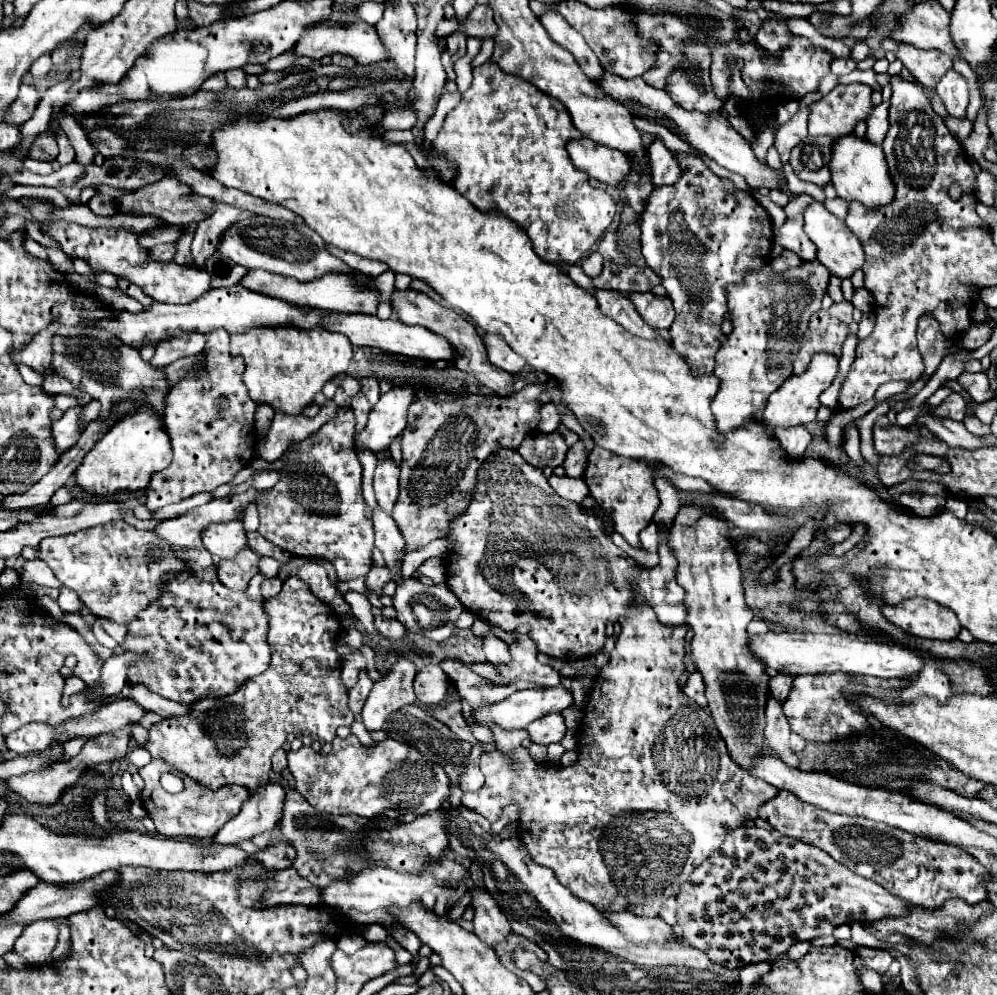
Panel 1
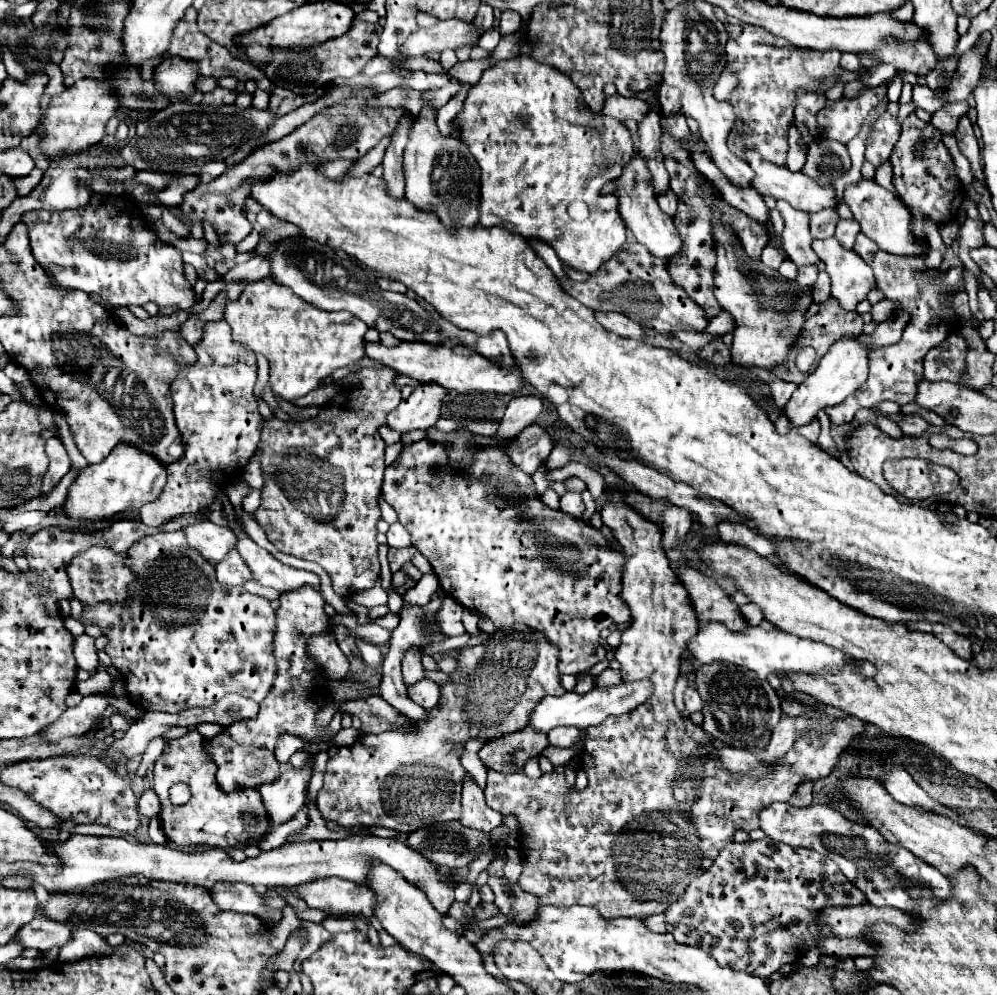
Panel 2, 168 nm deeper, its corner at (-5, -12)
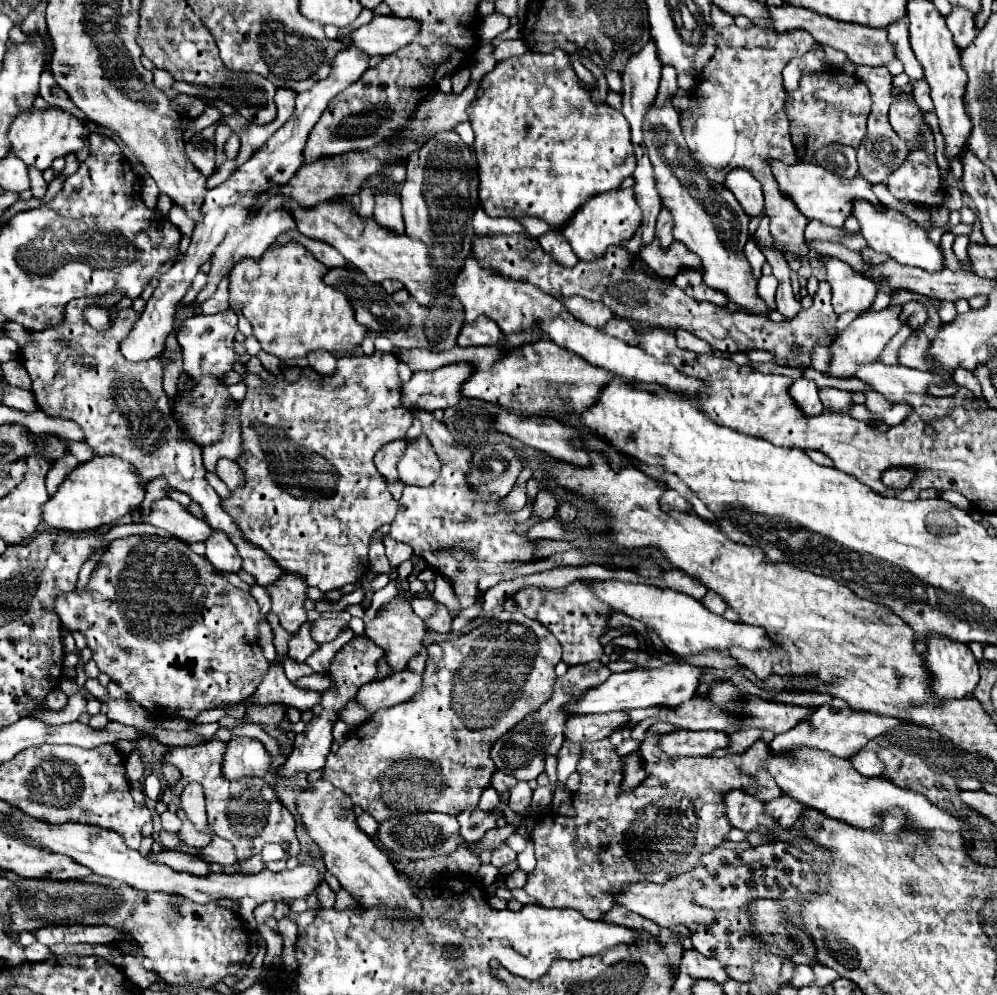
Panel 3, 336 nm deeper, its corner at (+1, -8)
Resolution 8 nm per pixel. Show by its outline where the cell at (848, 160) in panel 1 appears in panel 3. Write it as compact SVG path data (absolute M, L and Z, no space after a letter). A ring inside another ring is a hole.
M857 199L857 201L853 201L853 217L859 221L861 233L863 233L865 241L867 241L867 245L871 249L875 249L877 253L887 253L893 261L897 261L901 265L921 267L921 269L925 269L929 273L935 273L937 269L943 267L941 249L927 237L927 233L917 223L913 223L903 213L899 213L895 209L889 209L889 207L883 207L879 211L869 201L865 201L865 199L859 201Z

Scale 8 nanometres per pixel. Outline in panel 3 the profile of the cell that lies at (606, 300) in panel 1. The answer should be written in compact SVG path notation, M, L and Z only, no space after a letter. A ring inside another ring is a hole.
M569 297L569 301L561 301L577 319L585 321L587 325L593 327L603 327L609 319L613 319L615 315L609 311L607 305L601 305L597 301L589 301L589 299L581 299L581 297Z

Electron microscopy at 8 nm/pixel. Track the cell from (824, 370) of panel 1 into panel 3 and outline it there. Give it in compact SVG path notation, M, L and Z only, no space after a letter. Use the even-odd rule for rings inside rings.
M897 305L897 307L887 307L883 311L877 311L877 313L865 311L855 321L851 321L851 325L843 333L839 333L837 339L829 347L831 349L831 361L829 361L827 375L835 377L835 379L851 379L851 377L855 377L855 373L861 365L877 361L883 347L889 343L889 339L901 327L899 313L901 313L901 307Z

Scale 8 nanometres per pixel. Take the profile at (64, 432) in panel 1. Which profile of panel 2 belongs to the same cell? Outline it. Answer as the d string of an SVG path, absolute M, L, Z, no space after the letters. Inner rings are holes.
M49 437L45 441L45 453L49 457L49 469L47 469L45 477L43 477L41 497L45 497L61 481L61 477L71 469L71 461L69 461L69 455L67 455L61 439Z

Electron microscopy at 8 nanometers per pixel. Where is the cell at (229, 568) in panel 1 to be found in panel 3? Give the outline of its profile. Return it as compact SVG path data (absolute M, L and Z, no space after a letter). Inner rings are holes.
M213 531L213 537L205 541L207 553L205 557L223 573L239 573L241 571L241 557L235 549L235 545L225 539L221 531Z

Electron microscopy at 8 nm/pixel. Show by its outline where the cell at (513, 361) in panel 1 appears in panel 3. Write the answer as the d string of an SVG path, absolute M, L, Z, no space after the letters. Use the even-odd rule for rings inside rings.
M491 319L475 321L473 325L465 325L457 337L459 347L477 347L477 345L495 345L499 339L503 339L501 329Z

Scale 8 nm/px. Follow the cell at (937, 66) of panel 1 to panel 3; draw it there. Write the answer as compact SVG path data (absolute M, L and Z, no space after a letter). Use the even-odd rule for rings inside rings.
M781 5L781 7L769 7L769 13L773 13L773 19L777 21L777 29L805 29L813 33L821 45L829 45L833 49L839 49L847 55L849 61L855 65L869 65L869 67L881 67L895 59L895 45L887 39L885 29L873 29L867 25L853 25L845 21L837 21L831 17L825 17L813 9L801 9L793 5Z

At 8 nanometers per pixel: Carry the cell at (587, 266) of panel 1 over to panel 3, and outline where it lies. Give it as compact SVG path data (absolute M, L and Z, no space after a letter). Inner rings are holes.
M547 231L545 235L539 237L539 245L549 253L559 265L563 267L573 267L577 265L577 257L573 257L573 251L569 249L569 243L557 233L557 231Z

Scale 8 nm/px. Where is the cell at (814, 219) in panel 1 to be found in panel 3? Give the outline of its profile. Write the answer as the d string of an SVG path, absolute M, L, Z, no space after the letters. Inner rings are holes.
M823 257L827 269L827 283L833 291L833 309L837 315L845 311L867 311L873 303L879 287L869 281L869 277L861 275L857 269L839 261L837 257Z

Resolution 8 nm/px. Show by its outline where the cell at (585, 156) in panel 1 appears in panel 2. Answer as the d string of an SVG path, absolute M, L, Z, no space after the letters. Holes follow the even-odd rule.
M633 155L629 165L623 169L623 175L619 179L615 179L613 183L617 185L615 197L619 199L619 213L621 213L623 221L627 223L627 227L631 229L631 233L635 235L635 239L641 245L645 245L651 251L651 255L661 257L663 261L669 261L671 257L675 257L675 253L679 253L681 239L673 225L673 219L667 217L665 213L661 213L661 209L657 205L653 185L651 185L651 175L647 169L647 159Z

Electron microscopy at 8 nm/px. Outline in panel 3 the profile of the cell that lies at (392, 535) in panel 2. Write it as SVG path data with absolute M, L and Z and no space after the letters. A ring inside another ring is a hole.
M385 535L385 539L383 539L383 545L385 545L387 557L389 557L389 561L391 561L391 567L397 567L399 563L407 561L407 559L409 559L409 555L413 553L413 551L409 549L409 545L405 545L405 543L399 543L399 541L391 539L389 535Z

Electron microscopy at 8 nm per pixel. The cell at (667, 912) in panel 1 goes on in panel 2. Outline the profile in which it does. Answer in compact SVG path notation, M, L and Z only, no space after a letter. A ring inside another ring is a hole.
M649 915L645 919L641 919L643 925L647 925L647 929L651 929L653 933L665 933L665 915Z

